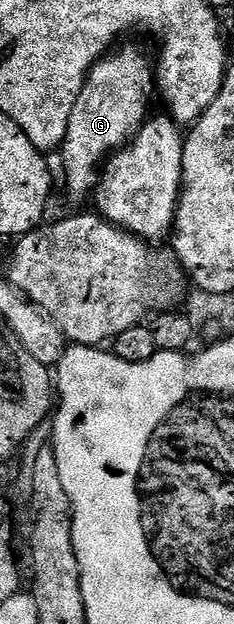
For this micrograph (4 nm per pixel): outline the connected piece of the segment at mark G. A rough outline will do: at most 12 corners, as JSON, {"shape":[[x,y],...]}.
{"shape":[[135,44],[102,56],[73,102],[65,187],[88,199],[101,165],[149,116],[157,88]]}

